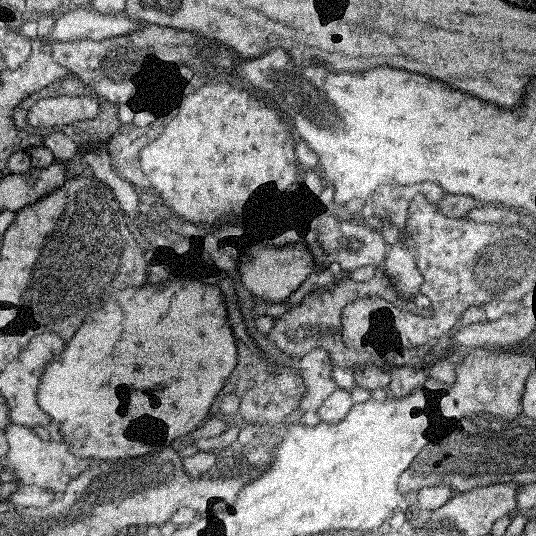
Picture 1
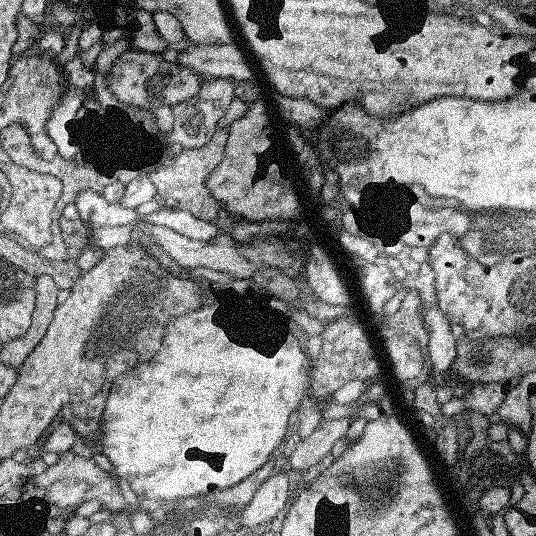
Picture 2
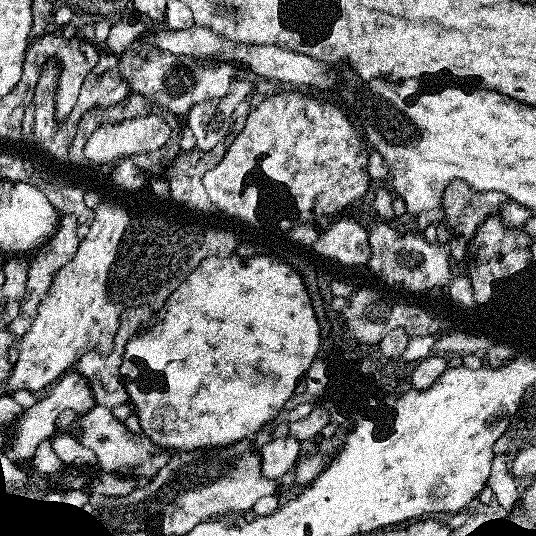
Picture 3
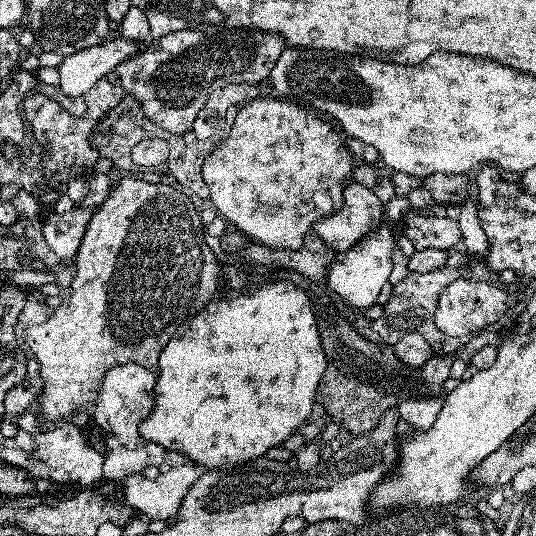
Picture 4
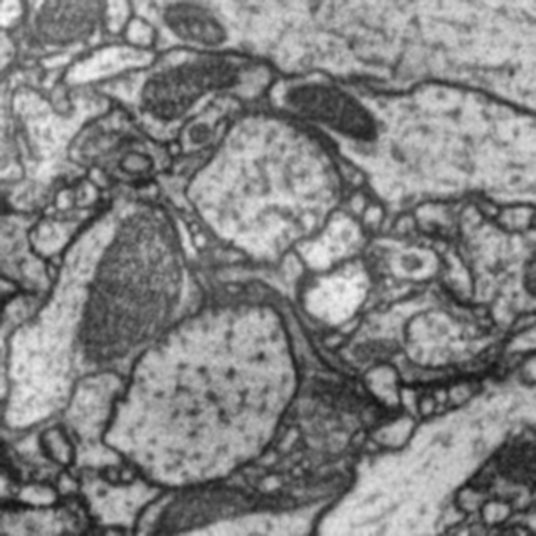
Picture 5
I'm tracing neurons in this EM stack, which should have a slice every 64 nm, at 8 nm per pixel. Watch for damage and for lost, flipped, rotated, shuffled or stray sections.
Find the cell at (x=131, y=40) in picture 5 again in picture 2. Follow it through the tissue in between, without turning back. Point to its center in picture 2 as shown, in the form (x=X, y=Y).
(x=169, y=29)

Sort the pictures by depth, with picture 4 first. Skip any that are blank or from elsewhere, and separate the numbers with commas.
4, 5, 1, 3, 2

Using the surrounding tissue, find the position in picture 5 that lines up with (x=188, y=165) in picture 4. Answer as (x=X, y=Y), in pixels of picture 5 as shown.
(x=175, y=178)

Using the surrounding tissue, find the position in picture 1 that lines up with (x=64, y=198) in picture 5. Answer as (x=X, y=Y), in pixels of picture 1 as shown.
(x=16, y=160)

